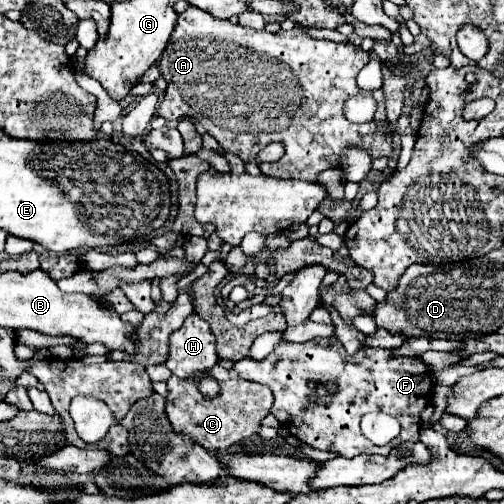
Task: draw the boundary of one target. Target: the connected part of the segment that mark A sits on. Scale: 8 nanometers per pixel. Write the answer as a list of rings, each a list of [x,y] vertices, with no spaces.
[[[188,6],[182,14],[178,14],[178,22],[176,22],[176,28],[174,28],[174,34],[170,36],[170,42],[166,44],[166,50],[164,54],[160,56],[158,60],[158,68],[164,76],[164,80],[168,82],[168,88],[164,92],[164,100],[160,102],[156,114],[166,118],[166,120],[182,120],[182,114],[190,114],[194,116],[204,128],[206,132],[216,138],[216,142],[228,150],[228,152],[234,152],[236,156],[240,156],[244,162],[256,158],[256,154],[270,144],[270,140],[282,140],[286,144],[286,154],[280,162],[276,164],[260,164],[260,170],[262,174],[266,176],[278,176],[278,178],[300,178],[300,180],[308,180],[308,182],[318,182],[318,174],[328,170],[328,168],[340,168],[340,156],[342,156],[342,150],[348,148],[348,146],[358,146],[362,150],[368,150],[372,158],[382,158],[382,156],[390,156],[392,154],[392,140],[388,138],[392,132],[386,128],[386,96],[382,90],[376,90],[376,102],[378,102],[378,112],[374,116],[372,122],[368,124],[352,124],[344,118],[344,112],[342,112],[342,106],[344,102],[352,96],[352,94],[358,94],[360,88],[356,86],[356,76],[358,72],[370,62],[370,52],[364,52],[362,48],[358,46],[352,46],[352,44],[336,44],[336,42],[330,42],[330,40],[316,40],[316,38],[310,38],[306,32],[302,32],[300,28],[294,28],[292,32],[276,32],[276,34],[270,34],[270,32],[256,32],[252,28],[244,28],[240,24],[232,24],[230,20],[220,20],[220,18],[214,18],[212,14],[204,12],[204,10],[198,10],[194,6]]]

